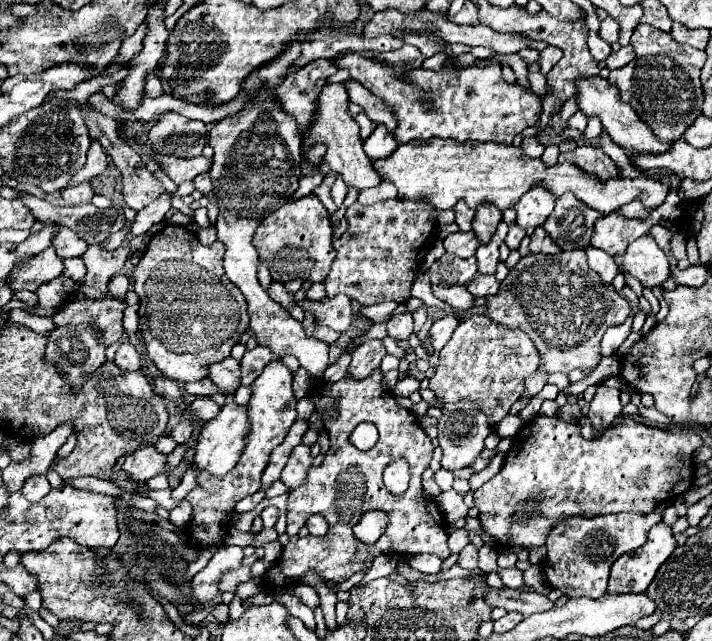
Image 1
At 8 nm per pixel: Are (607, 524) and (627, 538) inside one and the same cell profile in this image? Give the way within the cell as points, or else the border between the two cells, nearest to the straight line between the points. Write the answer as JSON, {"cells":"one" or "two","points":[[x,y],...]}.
{"cells":"one","points":[[623,535]]}

